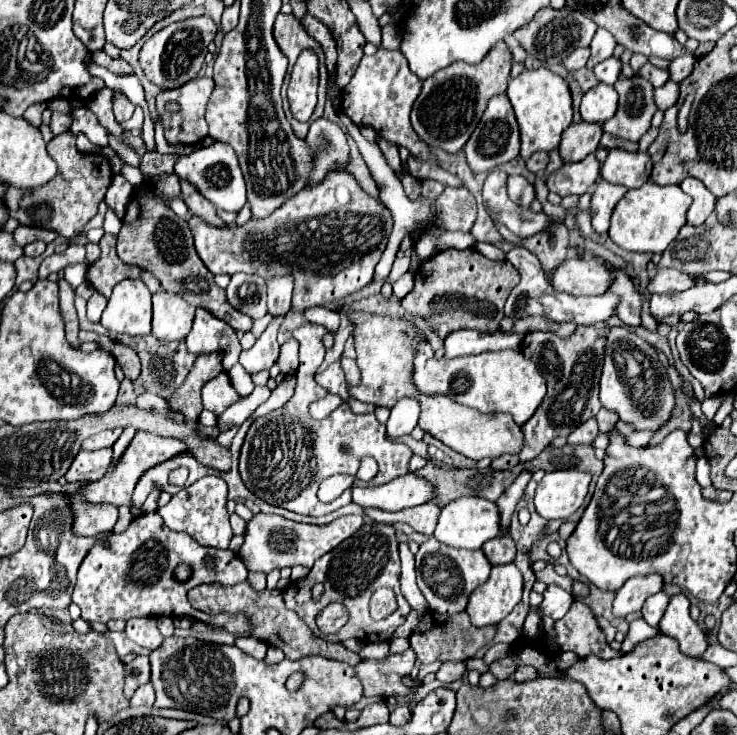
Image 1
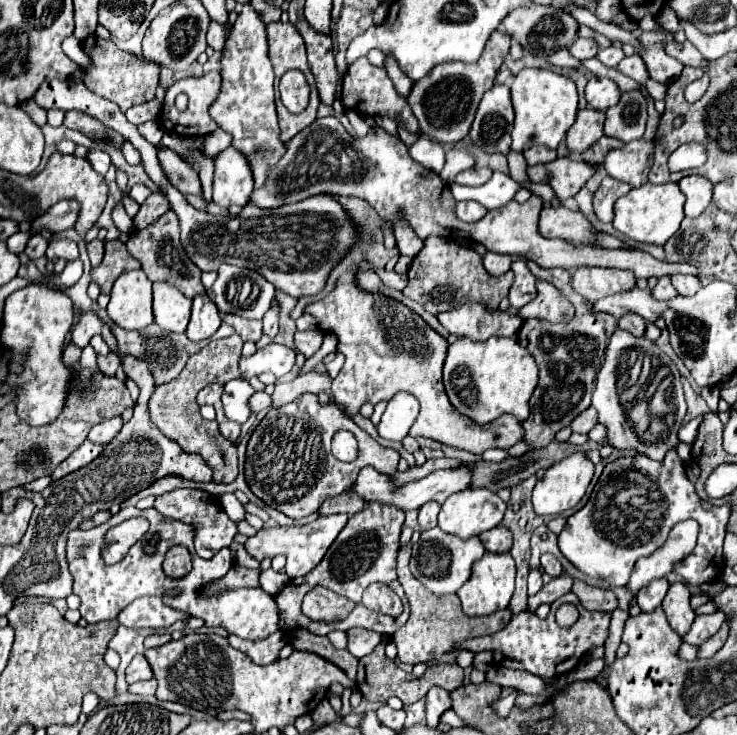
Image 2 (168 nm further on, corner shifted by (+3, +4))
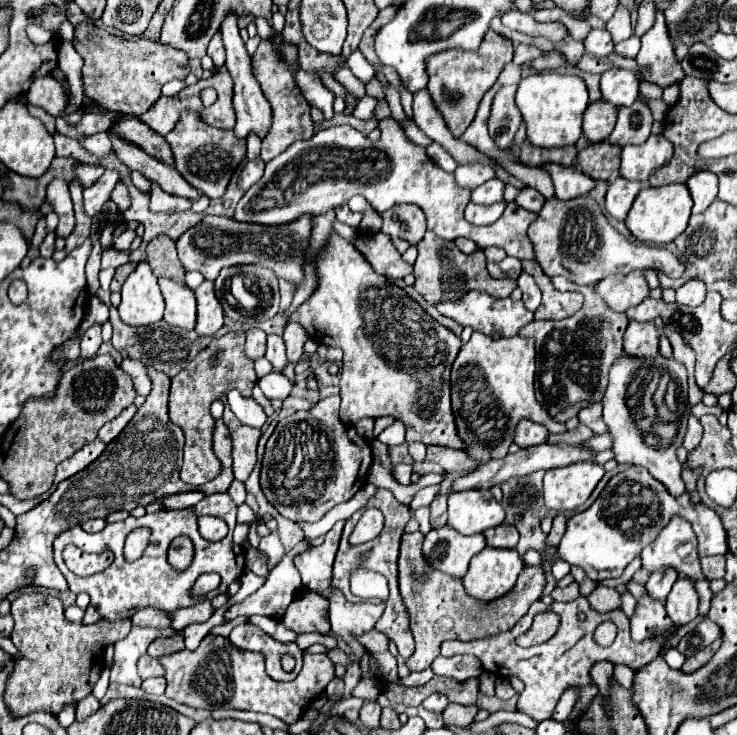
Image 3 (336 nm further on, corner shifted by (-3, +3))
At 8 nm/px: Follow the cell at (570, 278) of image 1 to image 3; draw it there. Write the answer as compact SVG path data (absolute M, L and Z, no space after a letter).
M642 271L606 277L604 281L598 281L594 285L594 289L596 289L596 293L600 293L604 303L616 311L626 311L628 307L642 303L650 291Z

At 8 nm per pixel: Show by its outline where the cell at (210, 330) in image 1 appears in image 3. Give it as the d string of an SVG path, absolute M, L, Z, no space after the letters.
M204 281L196 291L197 319L196 333L198 335L214 335L224 325L224 313L220 309L220 301L214 295L214 283Z

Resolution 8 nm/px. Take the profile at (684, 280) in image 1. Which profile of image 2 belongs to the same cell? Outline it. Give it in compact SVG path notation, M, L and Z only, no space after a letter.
M676 274L676 276L672 276L672 286L682 296L694 296L700 290L702 284L700 284L698 276L682 276L682 274Z

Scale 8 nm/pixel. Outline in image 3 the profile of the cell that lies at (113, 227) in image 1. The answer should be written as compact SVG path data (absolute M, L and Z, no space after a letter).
M140 261L136 271L130 273L126 283L122 285L122 303L118 305L120 319L126 325L152 325L162 319L164 313L164 299L146 261Z

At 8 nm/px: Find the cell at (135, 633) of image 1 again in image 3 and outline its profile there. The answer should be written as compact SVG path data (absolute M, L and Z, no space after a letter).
M182 633L174 635L174 637L158 637L156 641L150 643L148 647L148 655L150 657L160 657L160 655L170 655L184 649L184 639Z

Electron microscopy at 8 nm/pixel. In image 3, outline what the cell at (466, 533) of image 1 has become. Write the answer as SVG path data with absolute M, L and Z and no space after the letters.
M460 491L448 497L448 525L462 535L482 533L504 523L504 509L490 491Z

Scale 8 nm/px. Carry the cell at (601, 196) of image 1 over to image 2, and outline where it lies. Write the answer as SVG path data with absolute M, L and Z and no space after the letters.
M606 176L602 180L602 184L600 184L600 188L594 194L594 212L596 212L596 216L602 222L612 222L612 218L614 218L614 202L620 196L628 194L630 188L632 188L630 184L618 182L618 180Z

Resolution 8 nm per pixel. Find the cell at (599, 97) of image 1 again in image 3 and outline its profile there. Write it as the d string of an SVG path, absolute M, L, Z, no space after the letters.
M610 69L602 73L600 81L600 91L604 101L622 107L622 105L632 105L638 97L638 77L632 71L626 69Z

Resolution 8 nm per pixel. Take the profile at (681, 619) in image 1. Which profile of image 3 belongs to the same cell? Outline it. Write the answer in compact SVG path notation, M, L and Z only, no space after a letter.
M678 579L666 599L668 617L676 627L688 625L698 615L698 593L690 579Z

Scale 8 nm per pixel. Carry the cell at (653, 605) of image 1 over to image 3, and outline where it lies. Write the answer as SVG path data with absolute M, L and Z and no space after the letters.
M664 569L664 571L660 571L660 573L652 573L650 579L648 579L648 583L646 583L648 595L650 595L652 599L664 601L664 599L668 597L668 593L670 593L676 577L678 577L678 573L676 573L674 569Z

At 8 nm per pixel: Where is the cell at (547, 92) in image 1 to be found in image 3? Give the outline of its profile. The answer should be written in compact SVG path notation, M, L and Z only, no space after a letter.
M534 73L520 81L516 105L526 123L528 141L536 147L574 145L582 135L582 113L588 107L588 91L580 77L560 73Z

